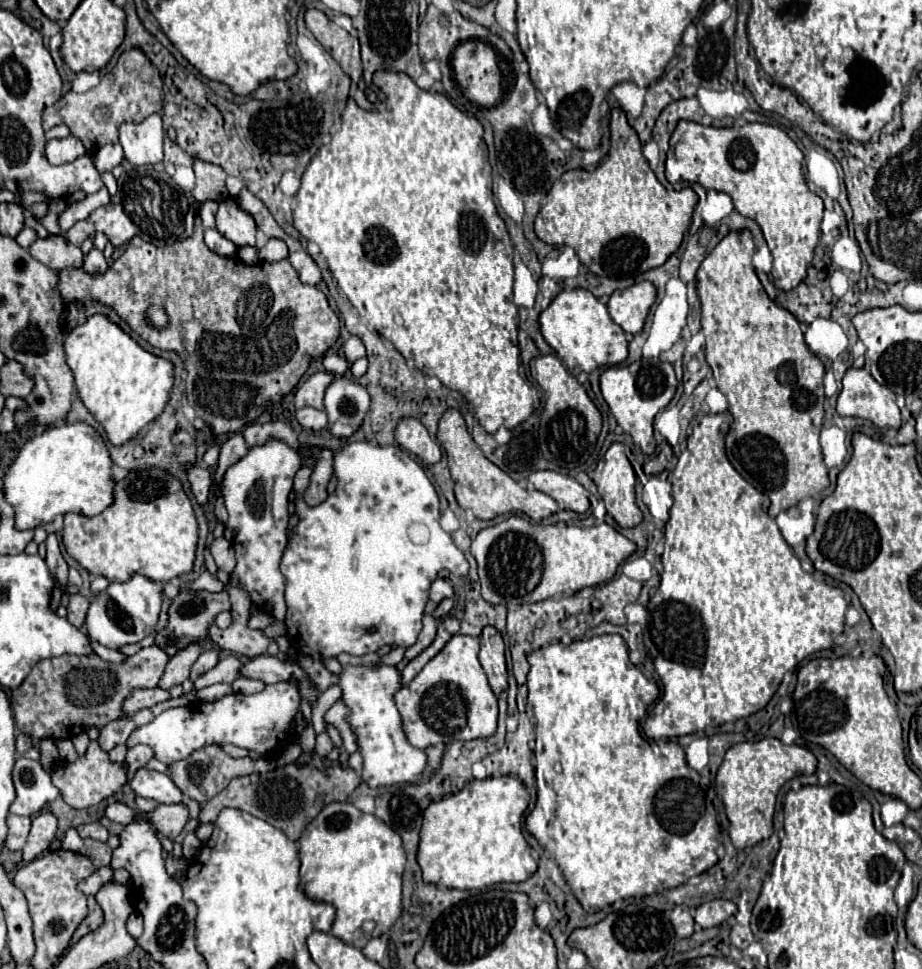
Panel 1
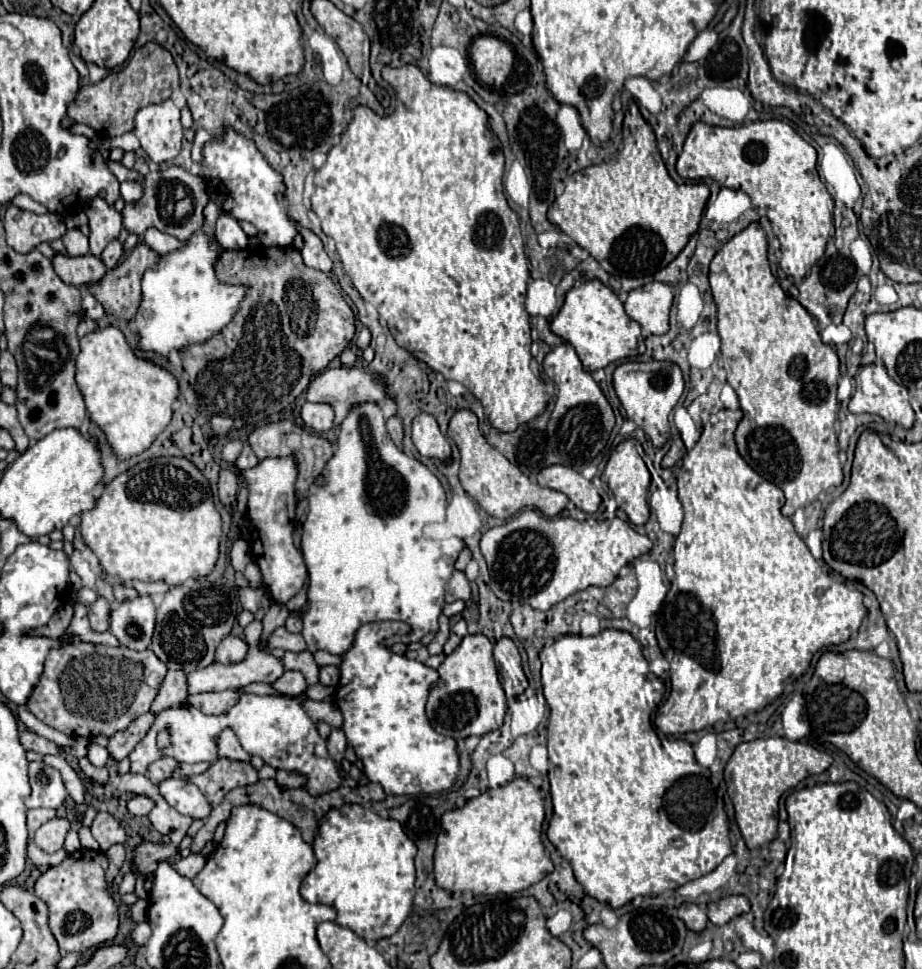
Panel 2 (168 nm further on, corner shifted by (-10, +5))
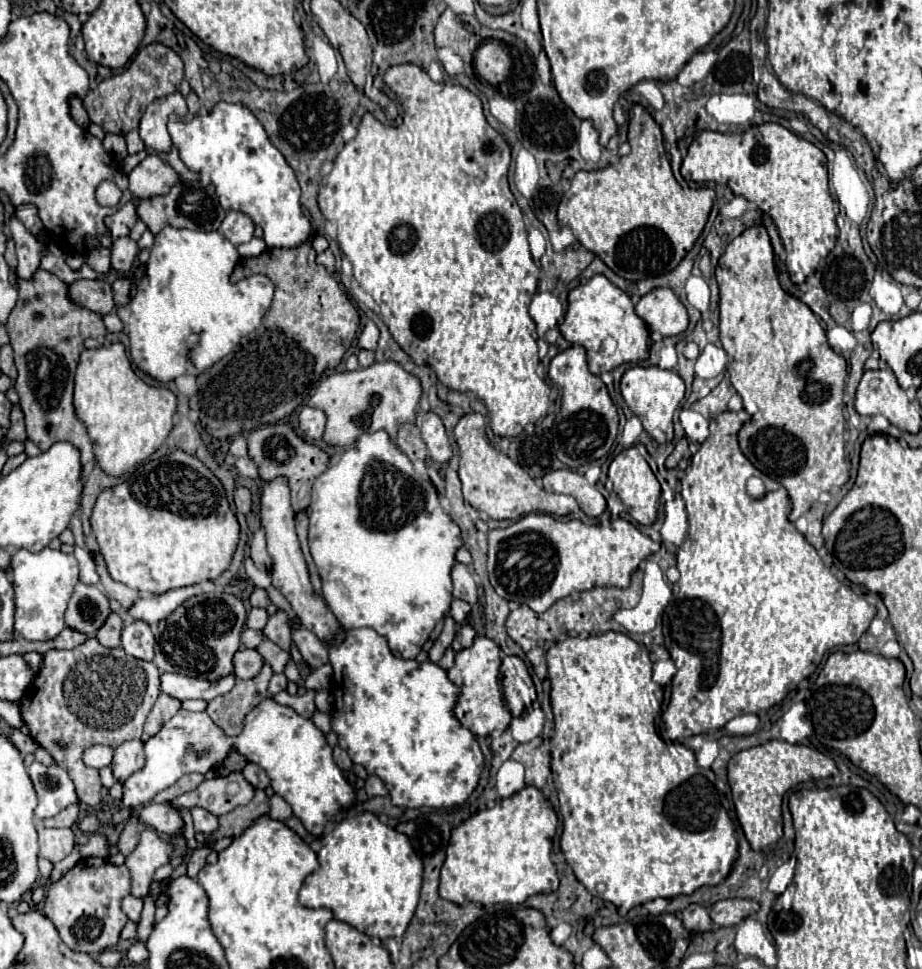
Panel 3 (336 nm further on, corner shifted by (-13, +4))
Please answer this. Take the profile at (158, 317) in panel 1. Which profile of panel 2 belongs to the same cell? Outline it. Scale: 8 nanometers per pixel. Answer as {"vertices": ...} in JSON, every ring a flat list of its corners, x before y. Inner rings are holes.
{"vertices":[[198,230,186,238,182,248,160,254,158,266,144,272,142,302,134,318,138,326,140,350,156,352,162,358,168,358,172,350,180,352,190,344,208,342,214,334,218,334,218,330,222,330,222,326,232,322,248,286,218,282,214,264,222,252,224,248,220,242]]}

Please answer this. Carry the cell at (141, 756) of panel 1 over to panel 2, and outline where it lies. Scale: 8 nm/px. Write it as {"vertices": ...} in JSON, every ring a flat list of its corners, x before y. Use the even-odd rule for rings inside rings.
{"vertices":[[160,758,158,762,154,762,150,768,148,768,148,778,150,782,154,782,154,786,158,786,160,782,164,782,166,778,172,778,174,772,178,768,178,762,174,758]]}

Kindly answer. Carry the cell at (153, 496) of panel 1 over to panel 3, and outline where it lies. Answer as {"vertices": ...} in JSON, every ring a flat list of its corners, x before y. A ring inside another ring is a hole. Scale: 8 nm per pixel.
{"vertices":[[173,451,171,455,145,461,145,463,141,463,135,469,135,473,127,481,115,485,111,489,105,489,97,497,97,503,93,507,93,513,91,513,91,529,93,529,93,535,97,539,99,551,101,551,103,559,105,559,105,563,107,563,107,569,109,569,111,579,113,581,119,581,119,583,125,583,131,589,145,591,145,593,165,593,169,589,187,587,187,585,195,585,195,583,201,583,201,581,213,581,213,579,217,579,229,567,231,557,233,557,233,551,235,551,237,541,239,541,239,523,237,523,233,511,229,509,229,501,225,497,225,491,223,491,221,481,197,457,193,457,193,455,185,453,185,451]]}

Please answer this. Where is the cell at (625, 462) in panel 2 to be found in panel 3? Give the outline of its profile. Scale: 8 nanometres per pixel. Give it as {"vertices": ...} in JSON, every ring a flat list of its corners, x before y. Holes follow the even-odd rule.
{"vertices":[[635,447,623,449,609,465,607,478,610,479,610,484,615,493,619,495,619,499,629,507,629,515,641,523,641,525,653,525,657,519,657,499,661,493,661,485,657,481,657,477,653,475,649,463,641,457,641,453]]}

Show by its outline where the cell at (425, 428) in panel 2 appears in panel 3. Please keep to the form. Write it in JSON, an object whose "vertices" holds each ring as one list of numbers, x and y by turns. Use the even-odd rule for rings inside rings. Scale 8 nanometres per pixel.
{"vertices":[[425,413,423,423,421,423,421,437,427,445,429,457,437,463,445,463,451,459,453,449,449,443,449,437,445,433,443,421,435,413]]}

